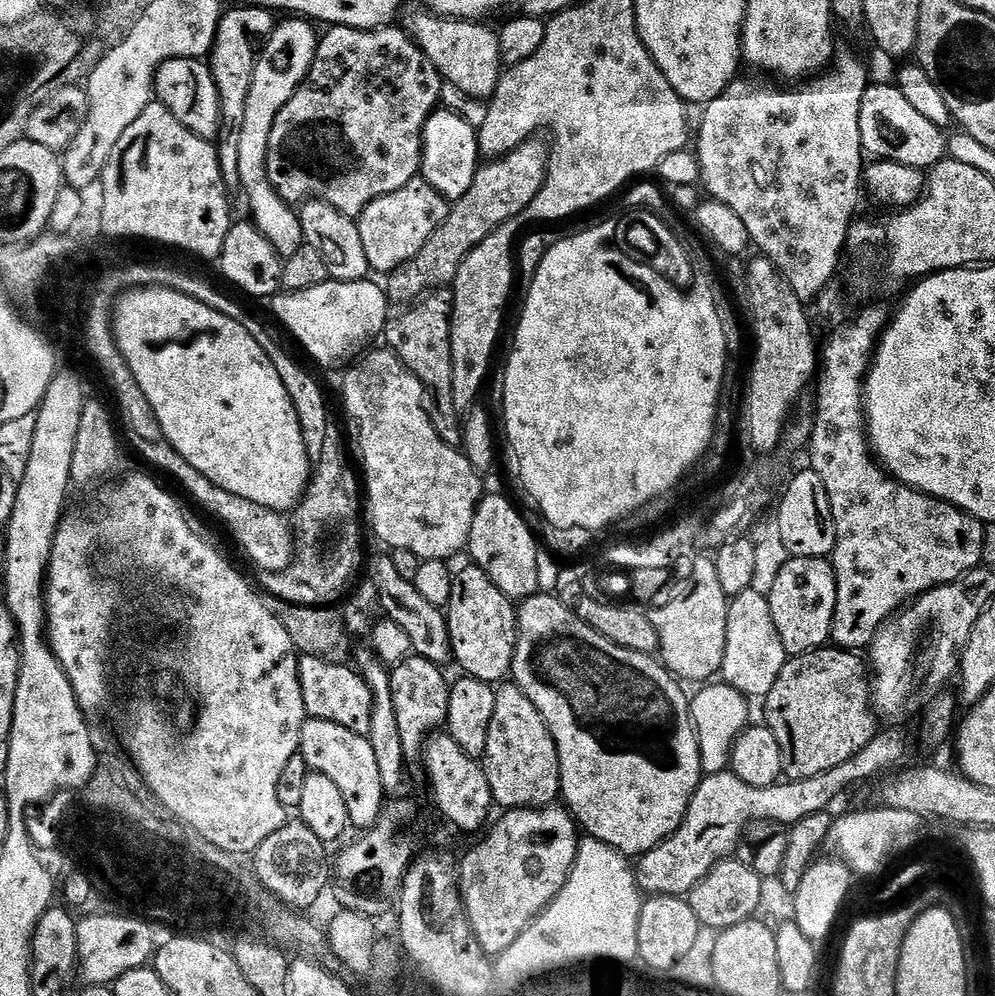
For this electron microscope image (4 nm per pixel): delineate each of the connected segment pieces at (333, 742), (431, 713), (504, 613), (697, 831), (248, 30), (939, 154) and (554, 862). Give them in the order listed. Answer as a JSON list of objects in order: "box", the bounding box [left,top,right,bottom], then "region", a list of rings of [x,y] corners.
[{"box":[298,718,386,830],"region":[[[308,718],[300,728],[298,756],[304,759],[308,772],[324,774],[330,782],[334,782],[334,786],[338,786],[353,829],[363,830],[375,822],[386,802],[386,793],[378,774],[374,748],[370,746],[367,735],[346,730],[346,726],[338,726],[338,722]]]},{"box":[390,654,450,757],"region":[[[409,654],[390,668],[390,698],[394,702],[394,718],[398,722],[398,734],[402,734],[402,750],[405,757],[419,757],[429,736],[448,719],[450,680],[444,677],[439,663],[426,657]]]},{"box":[446,564,517,685],"region":[[[465,564],[465,568],[452,572],[452,589],[446,605],[452,660],[460,663],[465,677],[495,685],[512,670],[517,609],[477,564]]]},{"box":[635,770,742,897],"region":[[[724,770],[701,779],[675,834],[667,836],[661,844],[639,857],[635,869],[641,893],[648,896],[687,897],[688,891],[713,865],[733,851],[742,831],[742,827],[734,823],[735,777],[731,770]]]},{"box":[210,8,278,170],"region":[[[232,8],[223,13],[216,37],[212,42],[210,67],[220,99],[220,119],[222,135],[218,140],[220,166],[225,170],[234,170],[238,166],[238,138],[240,123],[246,114],[246,98],[250,94],[252,71],[256,65],[257,55],[270,35],[270,30],[278,23],[277,17],[266,8]]]},{"box":[858,83,948,170],"region":[[[869,83],[862,94],[858,106],[858,134],[860,147],[876,160],[889,160],[898,162],[902,166],[927,170],[933,168],[939,160],[945,159],[948,144],[944,141],[945,133],[930,118],[918,114],[910,102],[901,96],[900,88],[895,83],[876,84]]]},{"box":[458,807,578,958],"region":[[[563,807],[517,808],[503,815],[496,825],[493,823],[487,829],[488,837],[474,845],[458,864],[458,896],[464,906],[464,915],[468,917],[478,946],[489,958],[501,956],[514,938],[518,938],[530,921],[554,899],[572,869],[578,843],[578,825]]]}]

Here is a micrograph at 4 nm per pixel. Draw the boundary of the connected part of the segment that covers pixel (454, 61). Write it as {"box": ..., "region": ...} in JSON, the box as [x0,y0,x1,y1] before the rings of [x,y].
{"box":[402,10,502,102],"region":[[[427,10],[419,11],[410,13],[402,23],[402,28],[411,36],[424,59],[429,60],[437,73],[445,81],[448,79],[458,91],[481,102],[492,97],[502,75],[497,33],[488,29],[484,22],[454,20],[451,16],[437,16]]]}

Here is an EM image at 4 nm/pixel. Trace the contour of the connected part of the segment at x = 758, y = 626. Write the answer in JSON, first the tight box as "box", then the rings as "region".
{"box":[718,590,786,698],"region":[[[747,590],[731,597],[726,622],[725,650],[718,673],[723,683],[738,690],[745,698],[767,696],[786,659],[778,630],[774,630],[774,620],[770,618],[767,595],[763,591],[754,591]]]}

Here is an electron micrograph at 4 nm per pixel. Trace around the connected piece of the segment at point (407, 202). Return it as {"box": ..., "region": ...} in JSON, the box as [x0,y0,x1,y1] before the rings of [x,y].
{"box":[358,178,449,274],"region":[[[423,178],[412,180],[406,186],[402,186],[402,190],[394,190],[382,198],[370,202],[370,206],[363,208],[358,217],[358,234],[362,236],[362,250],[366,252],[369,269],[373,273],[391,274],[406,261],[412,260],[414,254],[418,254],[418,250],[422,250],[422,246],[426,246],[430,234],[434,234],[434,230],[448,217],[449,207],[449,201],[445,200],[442,194],[438,194],[434,190],[434,186],[427,184]]]}

